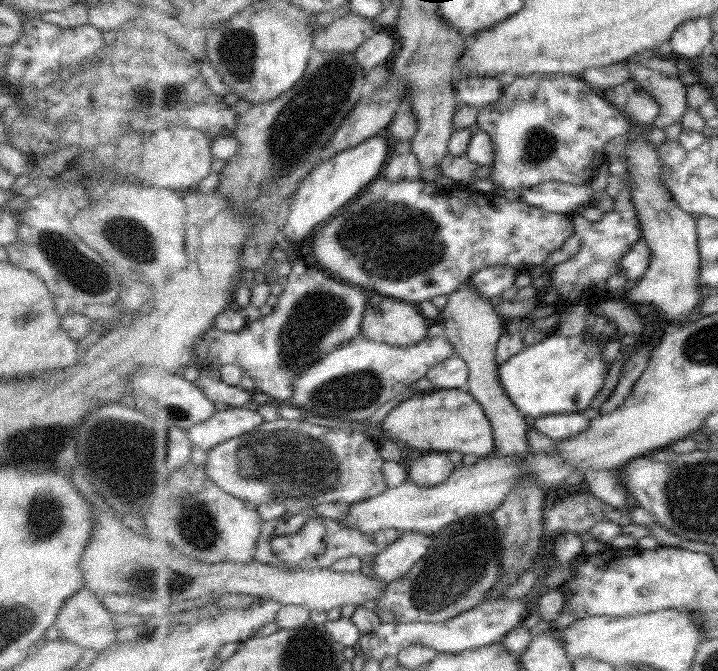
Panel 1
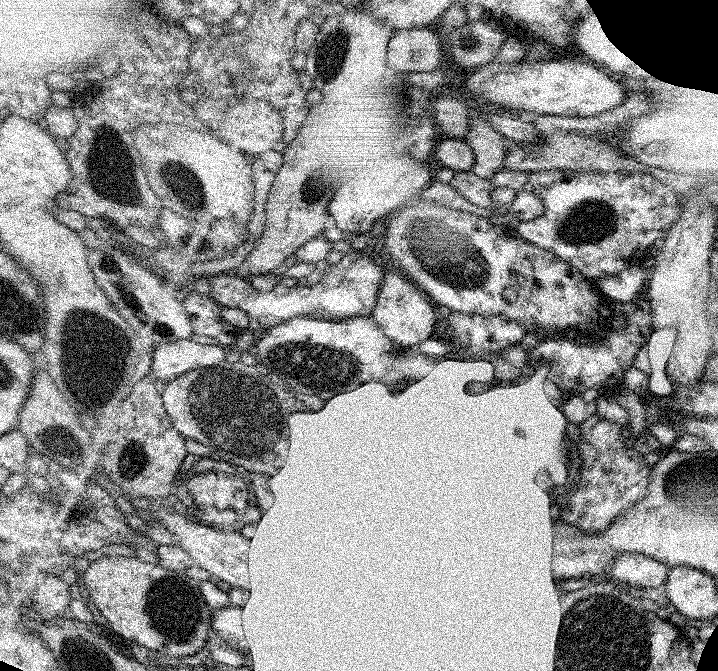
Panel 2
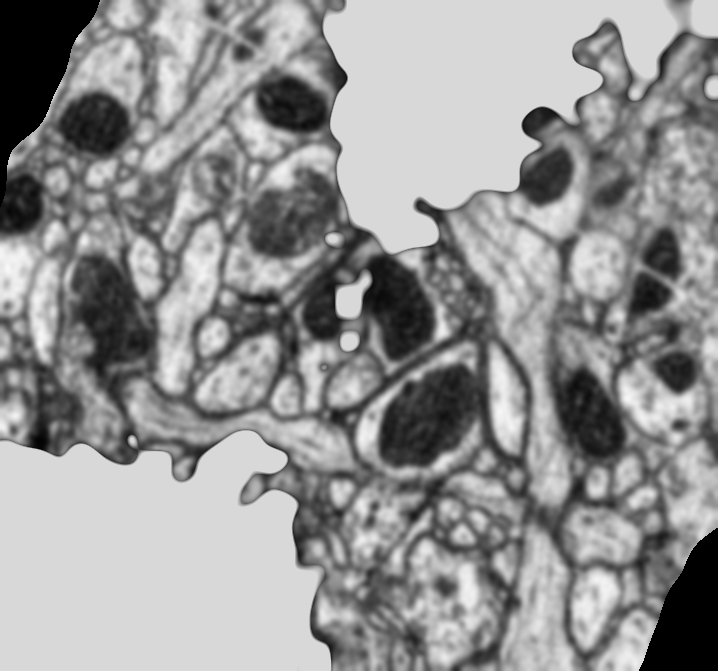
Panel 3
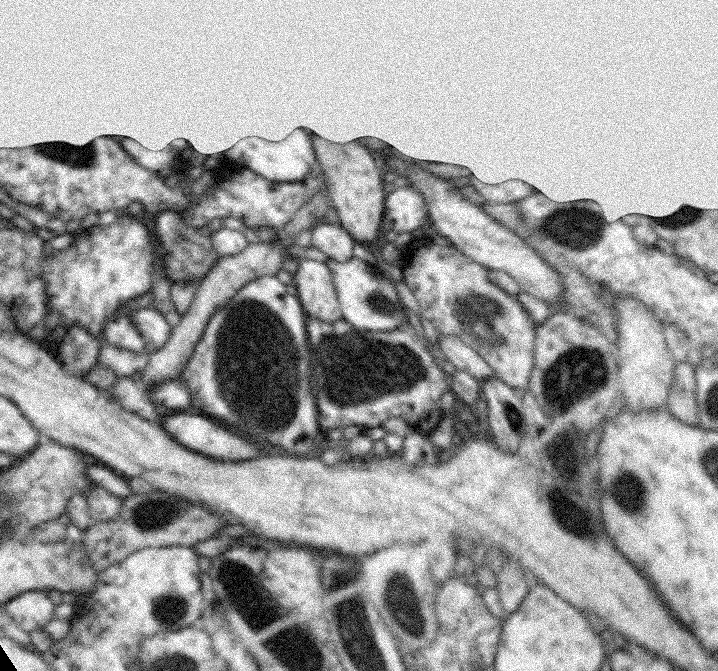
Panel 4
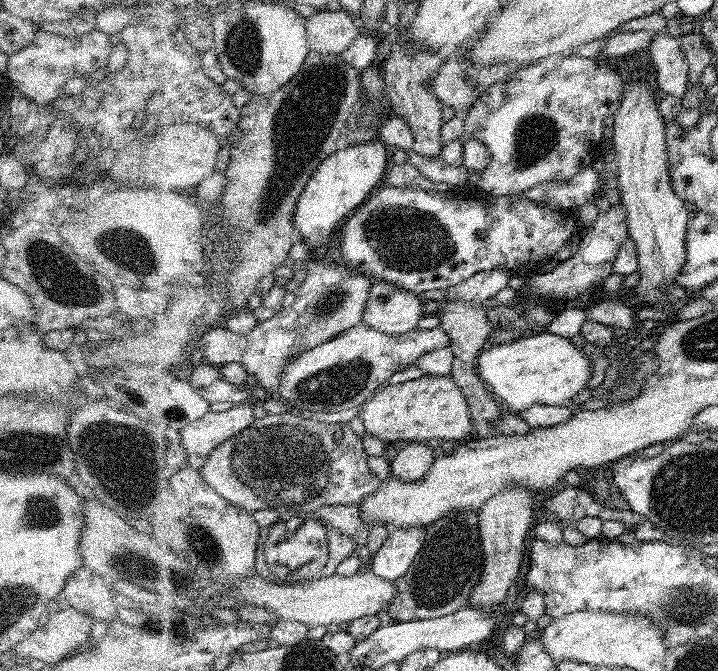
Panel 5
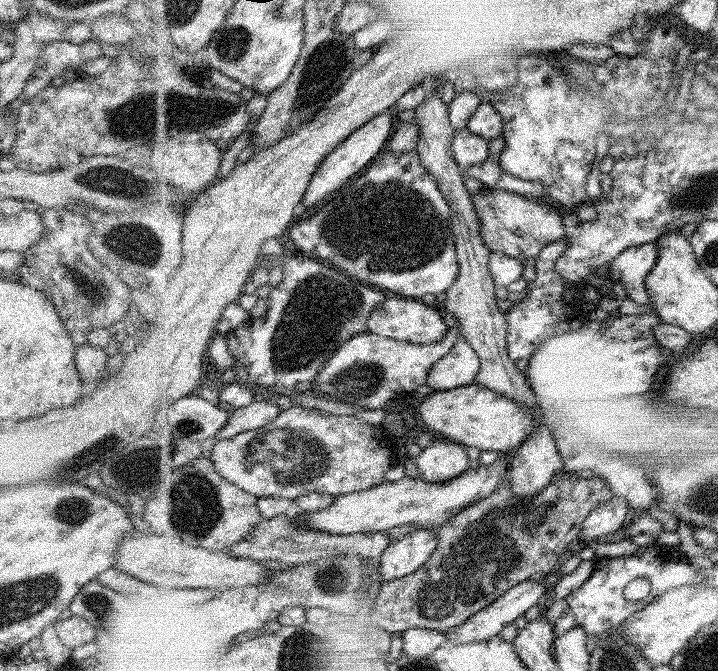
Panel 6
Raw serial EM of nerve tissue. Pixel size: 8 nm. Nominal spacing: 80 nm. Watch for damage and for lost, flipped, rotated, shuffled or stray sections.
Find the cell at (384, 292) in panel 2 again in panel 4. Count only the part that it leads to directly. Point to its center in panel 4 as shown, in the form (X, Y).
(314, 282)

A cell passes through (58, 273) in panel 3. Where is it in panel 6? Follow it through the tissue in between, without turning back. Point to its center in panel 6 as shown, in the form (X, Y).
(490, 623)

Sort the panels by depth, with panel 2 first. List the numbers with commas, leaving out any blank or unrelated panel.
2, 5, 1, 3, 6, 4

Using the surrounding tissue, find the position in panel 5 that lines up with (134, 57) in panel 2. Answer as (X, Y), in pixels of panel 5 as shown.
(30, 153)

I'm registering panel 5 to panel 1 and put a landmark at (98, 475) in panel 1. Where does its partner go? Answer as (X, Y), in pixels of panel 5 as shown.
(98, 473)

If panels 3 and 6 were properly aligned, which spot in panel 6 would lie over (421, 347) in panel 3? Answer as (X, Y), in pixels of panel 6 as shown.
(331, 278)

